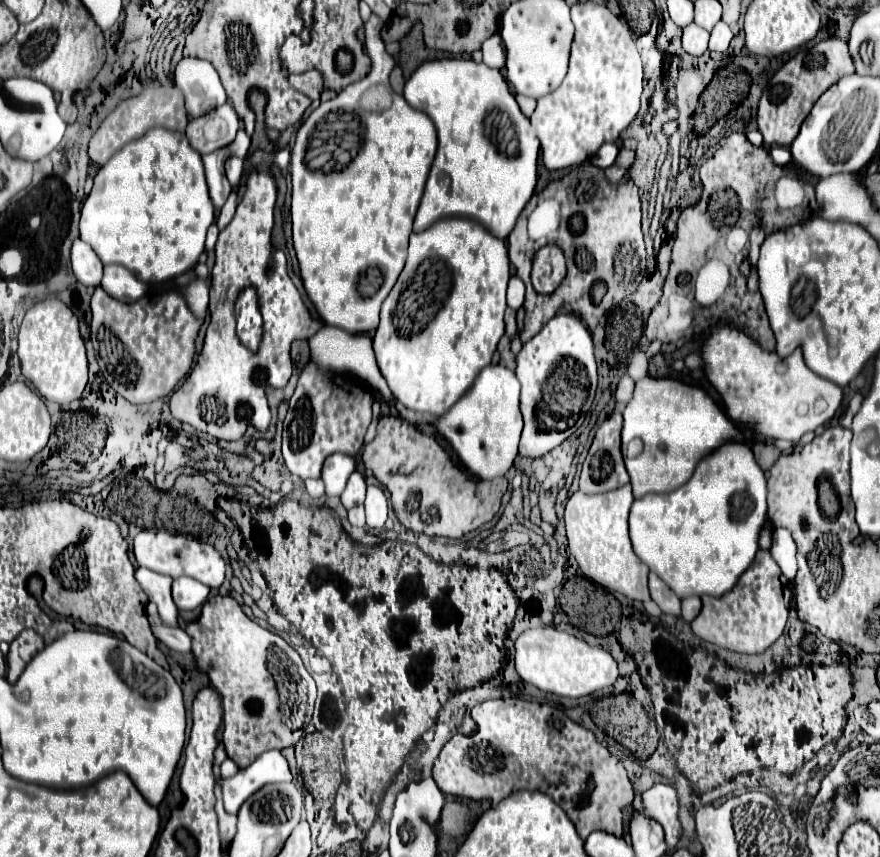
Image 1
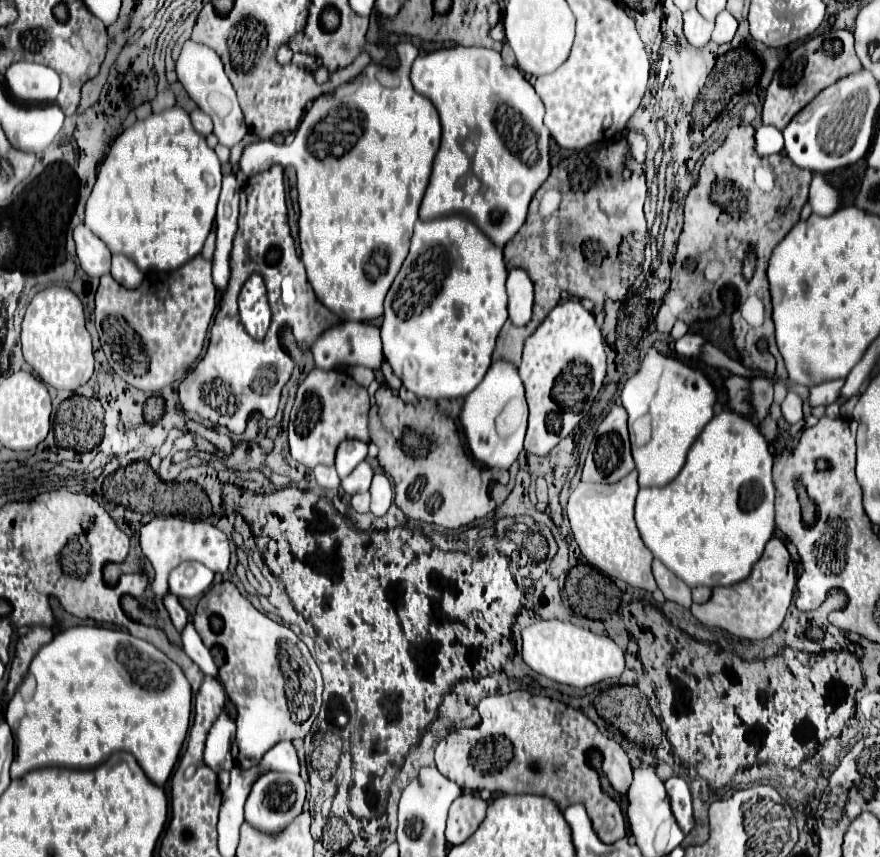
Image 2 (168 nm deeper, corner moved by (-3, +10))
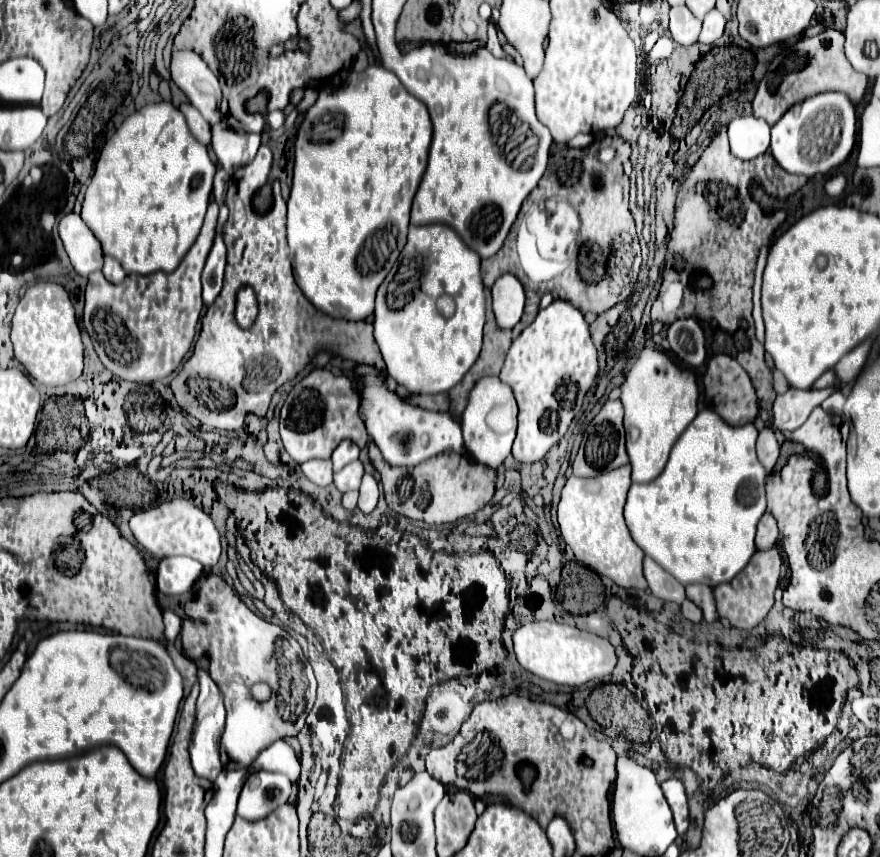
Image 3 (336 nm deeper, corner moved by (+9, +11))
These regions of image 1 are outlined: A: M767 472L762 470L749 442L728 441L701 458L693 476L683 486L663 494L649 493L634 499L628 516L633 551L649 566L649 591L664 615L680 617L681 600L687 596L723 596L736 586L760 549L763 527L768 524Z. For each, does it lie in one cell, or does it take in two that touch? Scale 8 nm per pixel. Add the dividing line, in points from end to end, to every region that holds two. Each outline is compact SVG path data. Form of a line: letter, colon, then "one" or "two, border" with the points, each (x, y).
A: two, border (650, 572), (652, 571), (678, 598)

